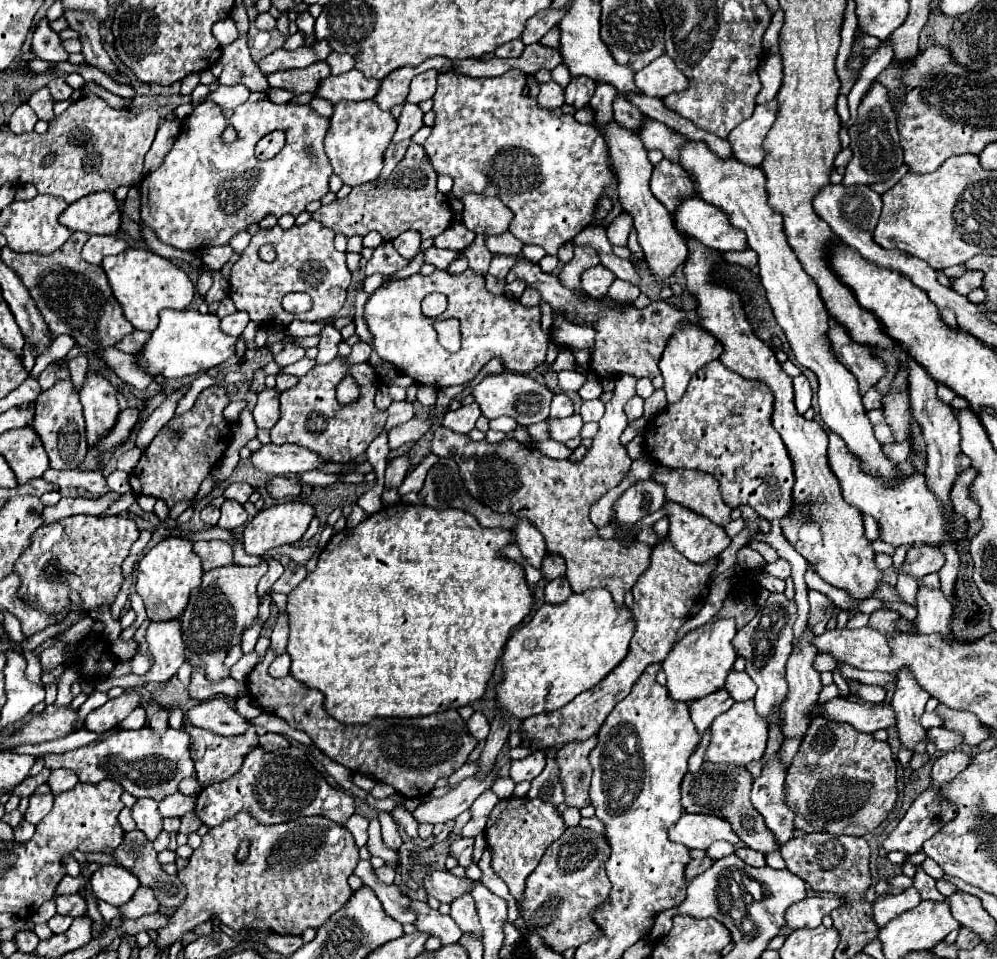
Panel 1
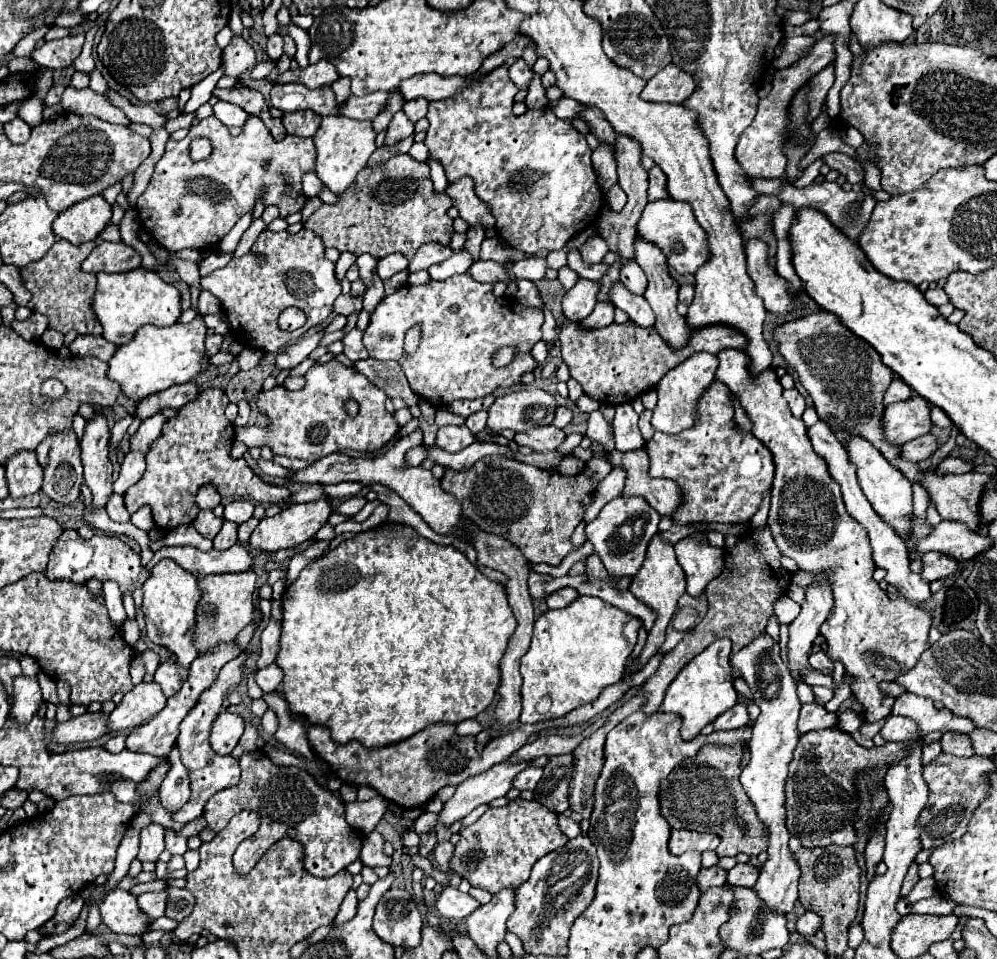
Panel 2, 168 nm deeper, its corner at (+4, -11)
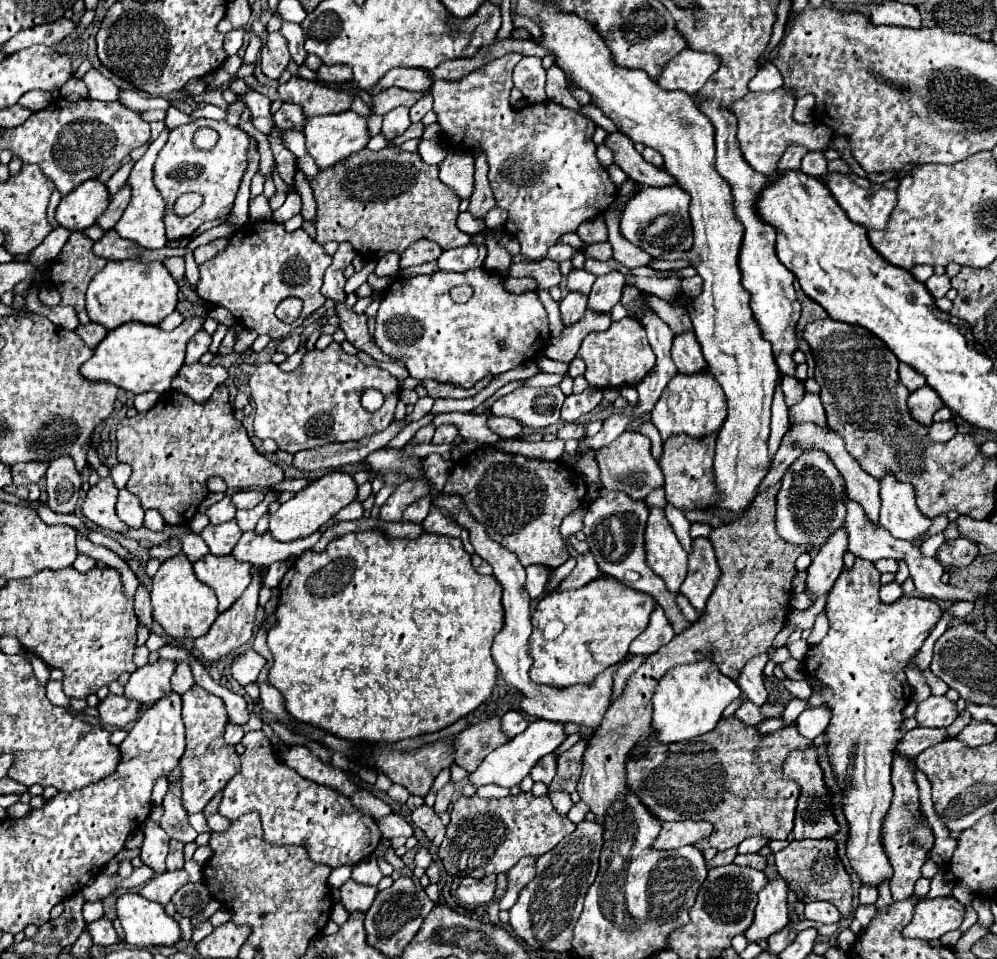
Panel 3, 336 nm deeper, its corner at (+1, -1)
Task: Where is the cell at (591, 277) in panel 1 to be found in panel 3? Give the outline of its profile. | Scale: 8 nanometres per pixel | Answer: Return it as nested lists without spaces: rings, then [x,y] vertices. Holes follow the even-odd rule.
[[[568,292],[566,298],[562,298],[560,306],[560,320],[564,326],[572,326],[572,322],[578,322],[586,312],[588,298],[580,292]]]

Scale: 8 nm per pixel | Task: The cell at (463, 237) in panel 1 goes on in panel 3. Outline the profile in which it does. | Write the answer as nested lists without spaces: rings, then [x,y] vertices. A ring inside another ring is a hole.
[[[418,240],[412,246],[406,248],[406,252],[400,256],[400,268],[408,268],[408,266],[418,266],[424,262],[432,262],[438,260],[442,254],[442,248],[436,246],[430,240]]]

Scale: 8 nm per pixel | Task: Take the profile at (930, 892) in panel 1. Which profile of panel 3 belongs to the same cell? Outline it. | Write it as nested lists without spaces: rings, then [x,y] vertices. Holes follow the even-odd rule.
[[[894,754],[892,762],[892,786],[894,786],[894,800],[890,806],[890,814],[886,814],[886,822],[882,826],[882,842],[886,856],[894,868],[894,876],[890,880],[890,892],[894,900],[906,900],[914,892],[914,884],[920,878],[920,868],[928,860],[928,852],[934,846],[934,834],[930,824],[920,812],[920,792],[914,780],[914,762],[902,754]]]

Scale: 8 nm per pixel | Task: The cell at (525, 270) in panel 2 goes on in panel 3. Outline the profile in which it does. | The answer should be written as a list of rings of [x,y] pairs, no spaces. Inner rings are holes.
[[[556,244],[550,248],[548,258],[556,262],[564,262],[564,260],[572,260],[574,254],[576,254],[576,248],[572,248],[570,244]]]

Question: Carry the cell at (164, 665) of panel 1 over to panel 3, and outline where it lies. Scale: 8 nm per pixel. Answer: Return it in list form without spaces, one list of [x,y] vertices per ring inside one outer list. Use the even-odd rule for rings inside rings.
[[[178,662],[176,666],[176,672],[172,676],[172,692],[176,694],[184,694],[186,690],[190,690],[194,686],[194,676],[192,676],[192,670],[188,666],[188,662]]]

